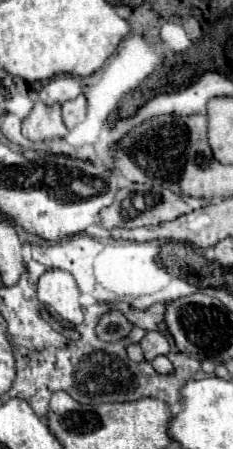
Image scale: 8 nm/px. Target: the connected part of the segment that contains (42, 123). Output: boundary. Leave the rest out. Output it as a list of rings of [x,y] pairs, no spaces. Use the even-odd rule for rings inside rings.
[[[37,101],[29,117],[23,121],[23,135],[29,141],[65,137],[67,127],[61,119],[61,105],[45,105],[43,101]]]

